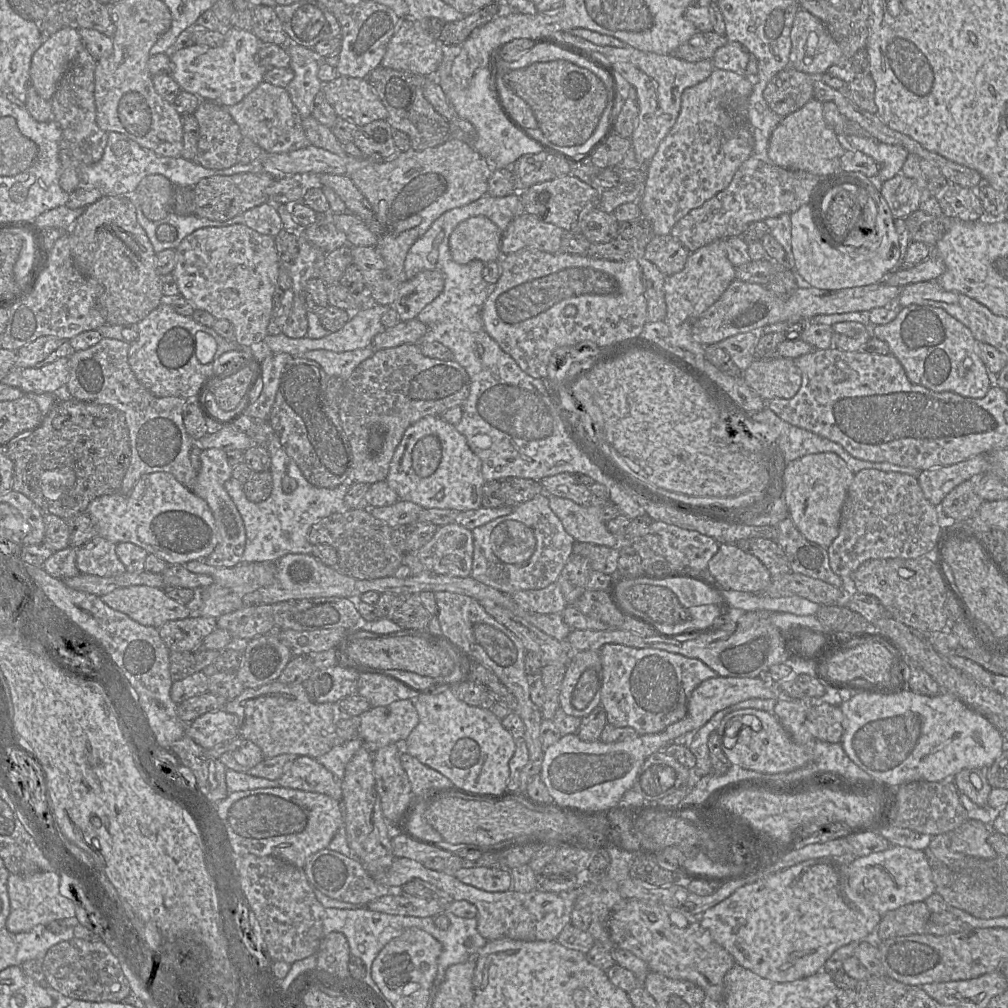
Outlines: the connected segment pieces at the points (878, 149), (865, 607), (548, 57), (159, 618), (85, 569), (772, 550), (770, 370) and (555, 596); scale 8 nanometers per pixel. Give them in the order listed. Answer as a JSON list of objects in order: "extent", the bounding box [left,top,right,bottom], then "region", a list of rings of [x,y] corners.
[{"extent":[842,136,909,184],"region":[[[846,136],[842,138],[845,150],[857,150],[872,157],[878,165],[876,181],[879,184],[902,174],[909,152],[902,146],[882,143],[873,137]]]},{"extent":[836,577,886,624],"region":[[[851,577],[843,578],[842,596],[836,605],[845,606],[862,615],[870,624],[876,624],[881,617],[886,616],[886,609],[874,596],[859,593]]]},{"extent":[500,43,589,77],"region":[[[540,43],[534,44],[534,46],[529,50],[525,51],[515,62],[507,66],[500,67],[500,76],[503,77],[504,74],[509,71],[514,71],[527,67],[535,62],[547,62],[552,60],[563,59],[570,61],[580,67],[586,68],[589,70],[589,61],[567,51],[559,48],[558,46]]]},{"extent":[101,585,191,629],"region":[[[146,585],[118,588],[101,599],[139,624],[157,629],[167,621],[191,616],[191,609],[170,598],[164,589]]]},{"extent":[76,535,126,577],"region":[[[99,535],[77,549],[76,566],[80,574],[101,577],[115,577],[126,572],[117,556],[116,544]]]},{"extent":[735,538,792,579],"region":[[[765,538],[739,540],[735,545],[757,557],[767,568],[771,579],[792,572],[786,554],[776,541]]]},{"extent":[743,357,802,400],"region":[[[775,357],[754,359],[743,372],[743,378],[763,400],[790,399],[799,391],[802,376],[793,359]]]},{"extent":[511,582,568,614],"region":[[[558,582],[539,590],[522,590],[511,598],[524,610],[538,614],[562,613],[568,606]]]}]

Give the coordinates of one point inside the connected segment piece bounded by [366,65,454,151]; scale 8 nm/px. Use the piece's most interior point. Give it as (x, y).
(401, 92)

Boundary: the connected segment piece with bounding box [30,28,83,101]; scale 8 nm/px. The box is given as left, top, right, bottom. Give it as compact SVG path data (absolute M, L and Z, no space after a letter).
M62 28L48 38L34 53L30 67L30 83L38 95L51 101L70 64L83 47L74 28Z

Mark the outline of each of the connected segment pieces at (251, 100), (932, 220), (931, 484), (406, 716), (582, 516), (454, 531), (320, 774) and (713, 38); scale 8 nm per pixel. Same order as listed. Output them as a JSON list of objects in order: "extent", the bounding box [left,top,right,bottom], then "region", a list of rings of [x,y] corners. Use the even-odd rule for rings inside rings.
[{"extent":[223,81,310,154],"region":[[[263,81],[237,104],[223,107],[239,126],[242,136],[251,139],[266,154],[287,153],[310,144],[302,126],[302,117],[293,104],[286,88],[274,86]]]},{"extent":[904,209,945,248],"region":[[[921,209],[904,218],[911,242],[923,242],[934,248],[945,233],[944,224],[934,215]]]},{"extent":[917,454,988,507],"region":[[[979,454],[957,464],[924,470],[917,479],[926,499],[939,507],[955,487],[987,472],[988,466],[987,454]]]},{"extent":[359,699,419,753],"region":[[[411,699],[371,707],[359,716],[359,737],[372,753],[389,744],[402,744],[419,722]]]},{"extent":[546,495,618,547],"region":[[[546,495],[550,508],[576,542],[606,547],[618,546],[618,538],[607,529],[602,520],[602,507],[582,506],[566,498]]]},{"extent":[416,523,474,578],"region":[[[456,523],[438,528],[433,538],[421,547],[416,555],[426,570],[436,574],[466,578],[471,576],[474,543],[472,531]]]},{"extent":[278,756,342,800],"region":[[[298,756],[278,779],[279,786],[317,792],[342,800],[341,782],[316,758]]]},{"extent":[672,31,728,62],"region":[[[698,31],[688,42],[676,48],[672,55],[688,62],[711,60],[716,50],[728,42],[727,37],[714,31]]]}]

